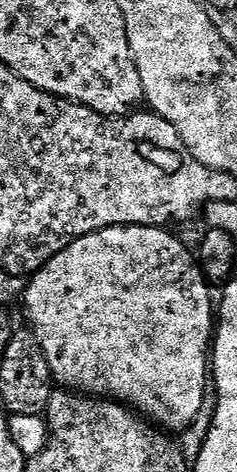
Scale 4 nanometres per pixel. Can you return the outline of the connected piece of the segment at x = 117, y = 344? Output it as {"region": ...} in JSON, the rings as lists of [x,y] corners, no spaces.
{"region":[[[114,226],[113,228],[98,230],[89,236],[81,236],[81,240],[69,244],[69,248],[65,248],[63,252],[59,252],[57,256],[53,256],[53,260],[49,260],[49,264],[45,264],[35,274],[30,275],[29,281],[26,283],[25,303],[27,302],[27,314],[31,317],[31,323],[29,323],[30,329],[33,331],[35,339],[39,341],[41,348],[45,352],[45,360],[49,360],[52,379],[54,379],[60,387],[66,388],[72,392],[78,392],[84,396],[118,402],[138,412],[142,417],[150,420],[156,427],[162,428],[164,431],[182,432],[193,424],[193,420],[197,419],[197,412],[201,411],[202,400],[205,398],[206,386],[209,381],[209,351],[213,346],[213,331],[217,326],[217,314],[213,309],[213,302],[211,306],[212,287],[203,274],[203,269],[199,266],[196,255],[192,253],[192,251],[190,254],[190,252],[187,251],[186,244],[183,243],[181,239],[174,238],[174,236],[170,234],[171,232],[170,229],[162,226]]]}

